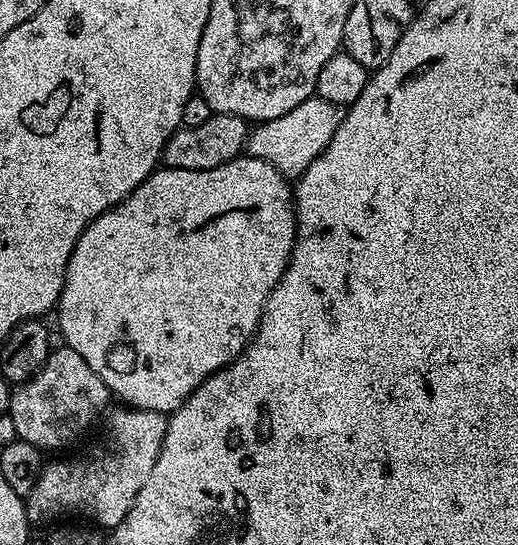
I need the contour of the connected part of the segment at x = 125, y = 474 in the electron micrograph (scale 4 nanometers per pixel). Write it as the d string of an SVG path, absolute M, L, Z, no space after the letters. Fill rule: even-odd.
M121 409L125 410L108 415L109 447L98 458L61 458L42 469L25 504L30 523L93 518L94 527L112 528L127 516L143 480L157 463L169 420L154 410Z

